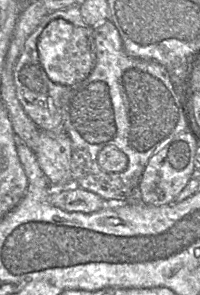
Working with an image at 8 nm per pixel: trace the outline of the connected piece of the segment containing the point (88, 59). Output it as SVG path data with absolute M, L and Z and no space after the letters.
M55 19L51 21L41 33L37 48L39 60L49 79L60 85L72 86L83 81L91 73L95 65L95 43L88 40L85 31L64 19Z

